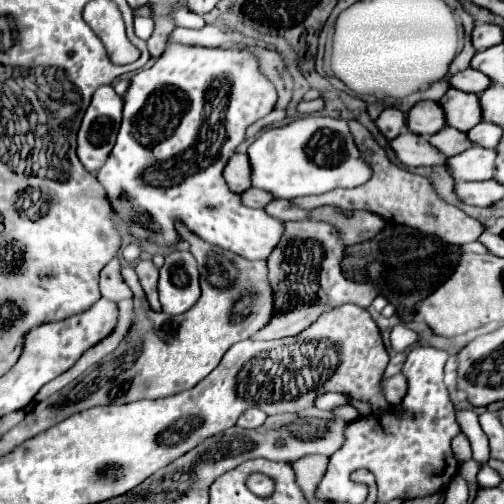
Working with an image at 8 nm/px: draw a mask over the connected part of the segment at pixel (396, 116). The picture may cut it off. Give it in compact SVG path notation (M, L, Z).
M388 107L380 113L380 117L374 121L378 131L386 137L386 139L394 139L404 127L406 127L406 115L394 107Z

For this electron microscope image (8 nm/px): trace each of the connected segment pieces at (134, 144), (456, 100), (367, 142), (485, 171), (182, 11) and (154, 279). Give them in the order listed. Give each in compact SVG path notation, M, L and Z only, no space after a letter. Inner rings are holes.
M186 45L184 47L168 47L166 55L162 55L154 63L154 67L142 69L132 77L130 87L128 87L128 91L124 95L124 115L122 115L122 125L120 125L120 131L118 131L116 145L114 145L108 161L104 163L104 167L98 171L98 181L100 181L100 185L104 185L108 201L112 201L114 215L124 217L126 227L158 227L158 245L160 247L174 247L178 241L182 241L182 237L180 237L180 233L176 229L176 223L182 223L188 231L196 233L200 239L204 239L206 243L212 243L212 245L216 245L220 249L228 249L228 251L232 251L232 253L236 253L236 255L240 255L244 259L252 259L252 261L254 259L268 259L270 251L274 249L274 245L278 243L278 239L282 235L282 221L268 217L264 213L264 209L248 209L248 207L240 205L240 197L226 187L226 183L222 179L222 169L224 169L226 161L230 159L230 155L236 151L236 147L244 141L248 125L252 125L254 121L268 115L272 111L274 103L276 103L276 91L268 83L268 79L260 75L256 57L252 53L234 51L234 49L186 47Z
M448 89L440 99L440 107L444 107L444 119L448 127L456 127L458 131L468 131L476 123L482 121L480 105L476 93L464 93L456 89Z
M350 121L348 125L352 131L352 137L356 139L356 147L360 147L360 153L364 155L364 159L368 159L368 165L372 167L372 179L368 179L368 183L354 187L354 189L332 189L318 197L296 197L296 199L292 199L292 203L300 203L300 207L304 207L306 211L322 207L322 205L334 205L334 207L340 207L346 211L364 209L364 211L384 217L386 221L396 221L396 223L408 225L412 229L418 229L420 233L434 235L440 241L450 243L450 245L464 245L464 243L478 239L478 235L484 229L480 221L468 217L458 207L444 203L434 193L434 189L426 177L414 175L414 173L390 163L388 157L384 155L384 151L372 139L372 135L358 121Z
M470 147L462 155L446 159L446 169L456 181L484 181L492 179L496 167L496 151L484 147Z
M176 3L176 5L172 7L172 11L170 11L170 17L172 17L174 23L180 25L180 27L190 27L190 29L200 29L200 27L204 27L204 19L198 17L196 13L190 13L190 11L184 7L184 3Z
M140 261L136 265L136 273L140 279L140 285L146 293L146 299L150 303L150 307L154 311L160 311L160 301L158 301L158 291L156 291L156 283L158 283L158 269L154 267L152 261Z

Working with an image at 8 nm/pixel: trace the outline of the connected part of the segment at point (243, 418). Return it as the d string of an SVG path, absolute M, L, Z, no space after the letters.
M248 409L240 415L240 419L236 421L238 427L246 427L246 429L254 429L254 427L260 427L266 419L266 413L260 411L260 409Z

